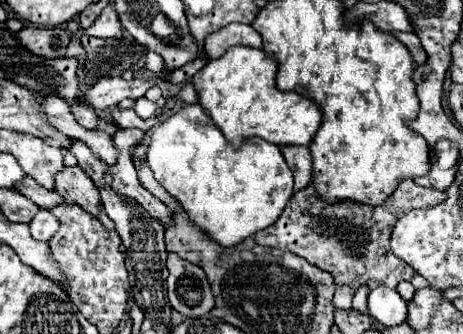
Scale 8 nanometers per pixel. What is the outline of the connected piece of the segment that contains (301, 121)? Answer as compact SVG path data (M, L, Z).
M233 46L221 58L209 60L193 76L191 84L199 94L199 104L235 148L249 136L259 136L273 144L309 144L321 124L321 110L307 96L279 90L275 76L277 60L271 54L261 48Z

